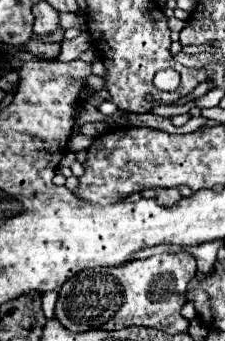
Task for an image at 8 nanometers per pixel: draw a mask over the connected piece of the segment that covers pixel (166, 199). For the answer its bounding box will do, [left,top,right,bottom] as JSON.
[141,189,183,205]

